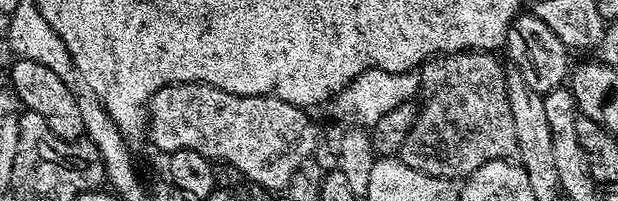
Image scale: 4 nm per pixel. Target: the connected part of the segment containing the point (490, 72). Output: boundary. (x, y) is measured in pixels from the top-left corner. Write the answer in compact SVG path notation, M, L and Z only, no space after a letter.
M453 52L433 56L423 63L428 68L428 98L432 102L428 102L428 114L420 122L420 162L412 162L410 168L426 176L464 180L479 166L509 157L508 141L514 138L512 99L496 57L492 52Z

